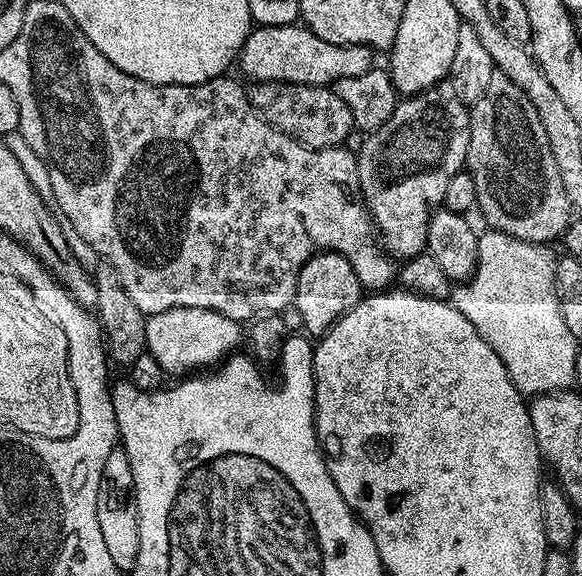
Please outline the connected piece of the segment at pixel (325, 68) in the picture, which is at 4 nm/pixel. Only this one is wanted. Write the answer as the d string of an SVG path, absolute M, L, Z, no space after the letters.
M297 23L286 27L254 26L241 46L239 67L253 83L298 83L328 87L343 77L359 77L374 70L375 52L363 45L331 45L323 37L315 37L309 28Z

